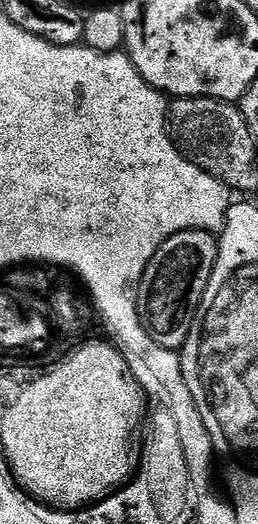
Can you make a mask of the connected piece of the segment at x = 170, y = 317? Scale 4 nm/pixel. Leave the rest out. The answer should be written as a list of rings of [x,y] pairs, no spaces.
[[[196,230],[180,232],[167,238],[167,242],[163,242],[163,246],[155,254],[155,258],[151,258],[151,262],[141,279],[141,286],[137,289],[137,308],[141,311],[141,320],[145,323],[145,328],[151,334],[151,338],[155,342],[159,342],[159,346],[174,350],[185,347],[187,338],[191,334],[191,326],[195,322],[197,311],[203,302],[207,282],[215,270],[218,243],[218,237],[212,232],[198,232]]]

